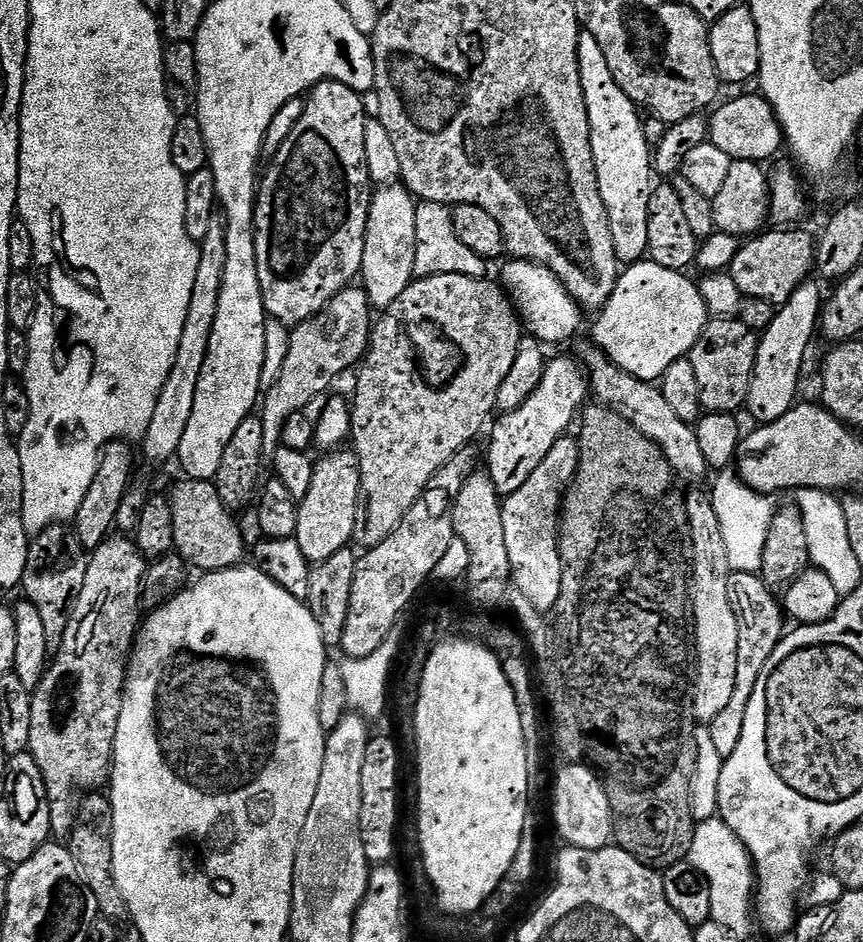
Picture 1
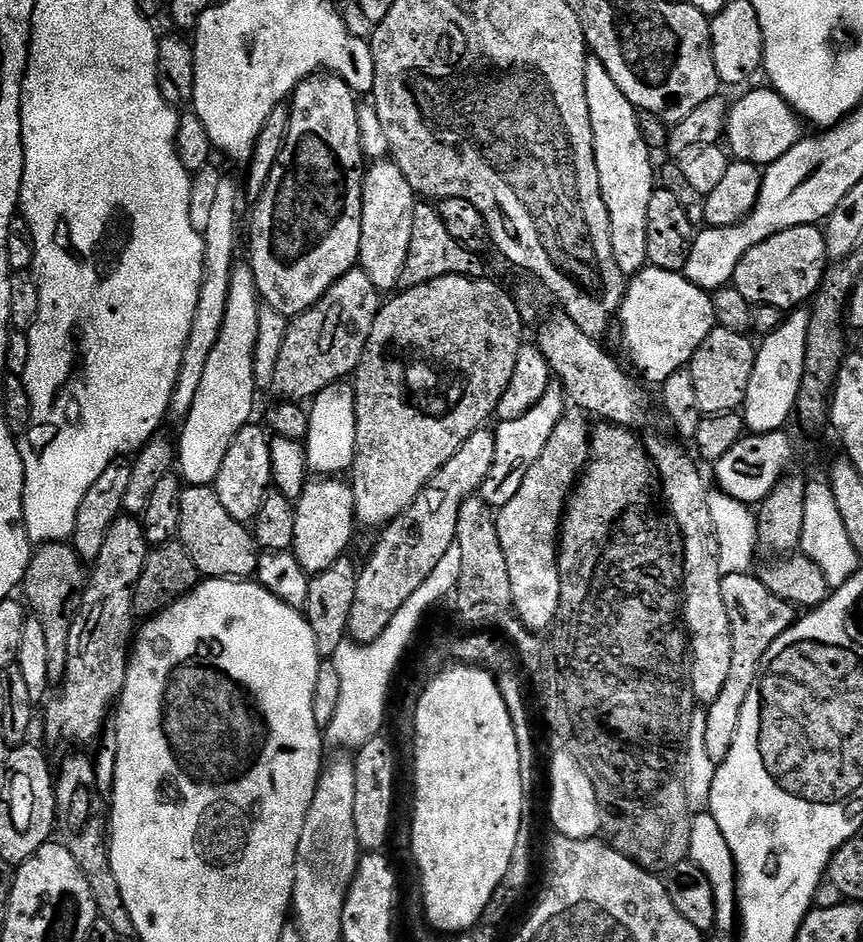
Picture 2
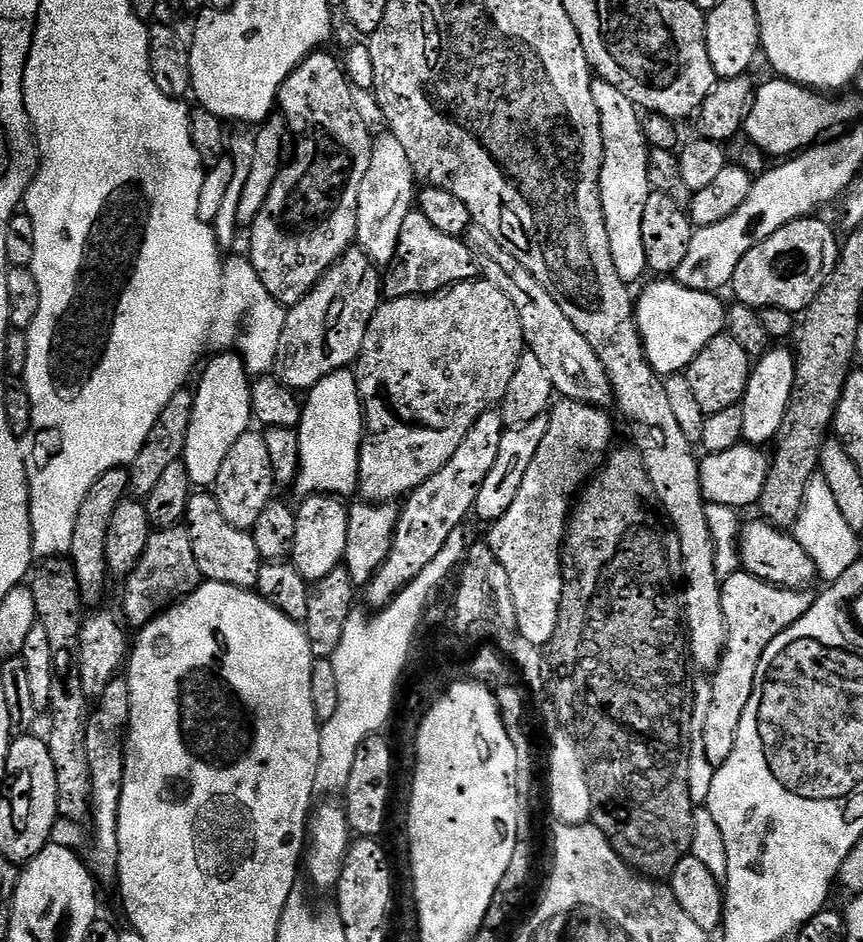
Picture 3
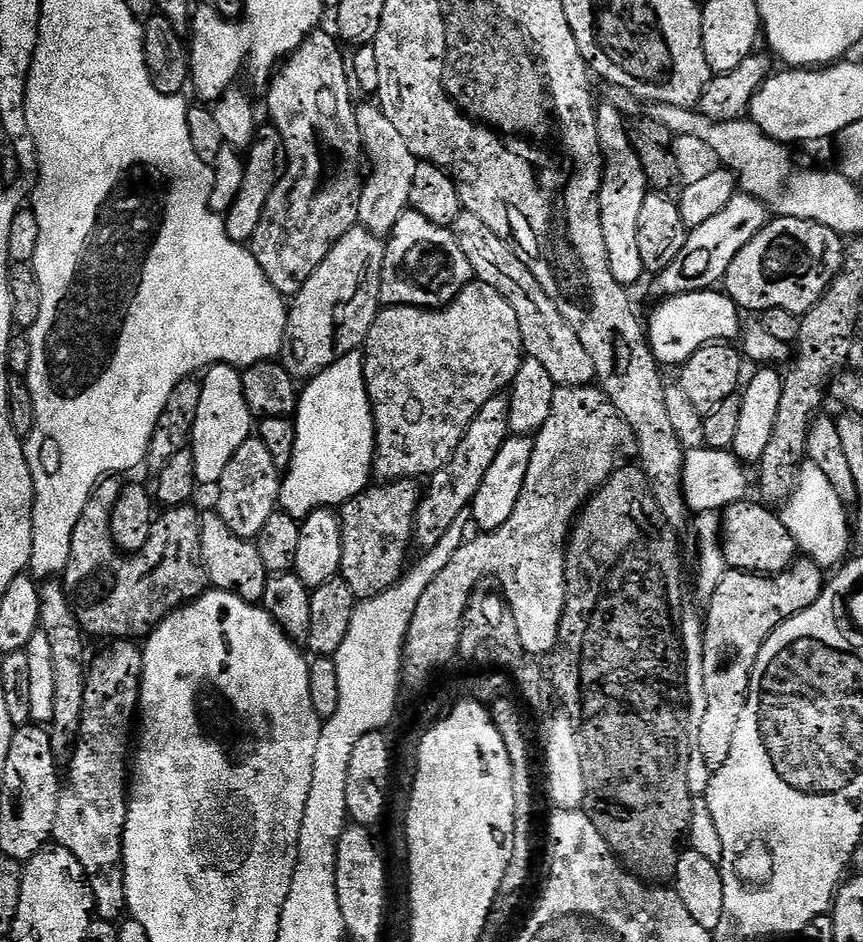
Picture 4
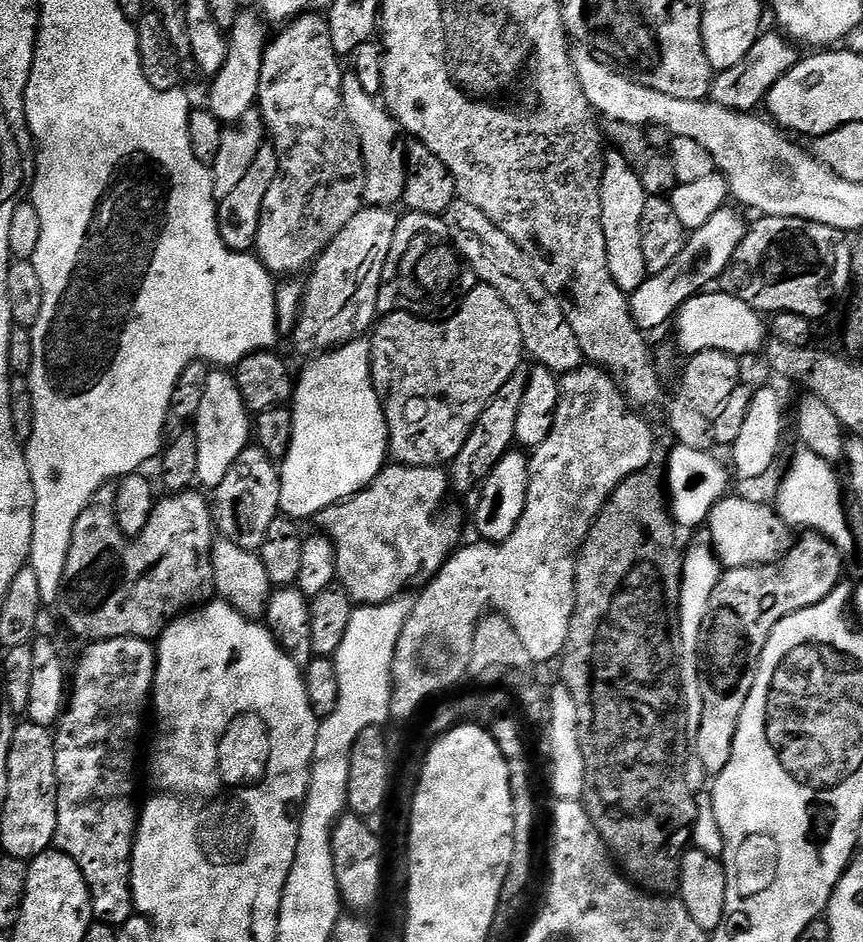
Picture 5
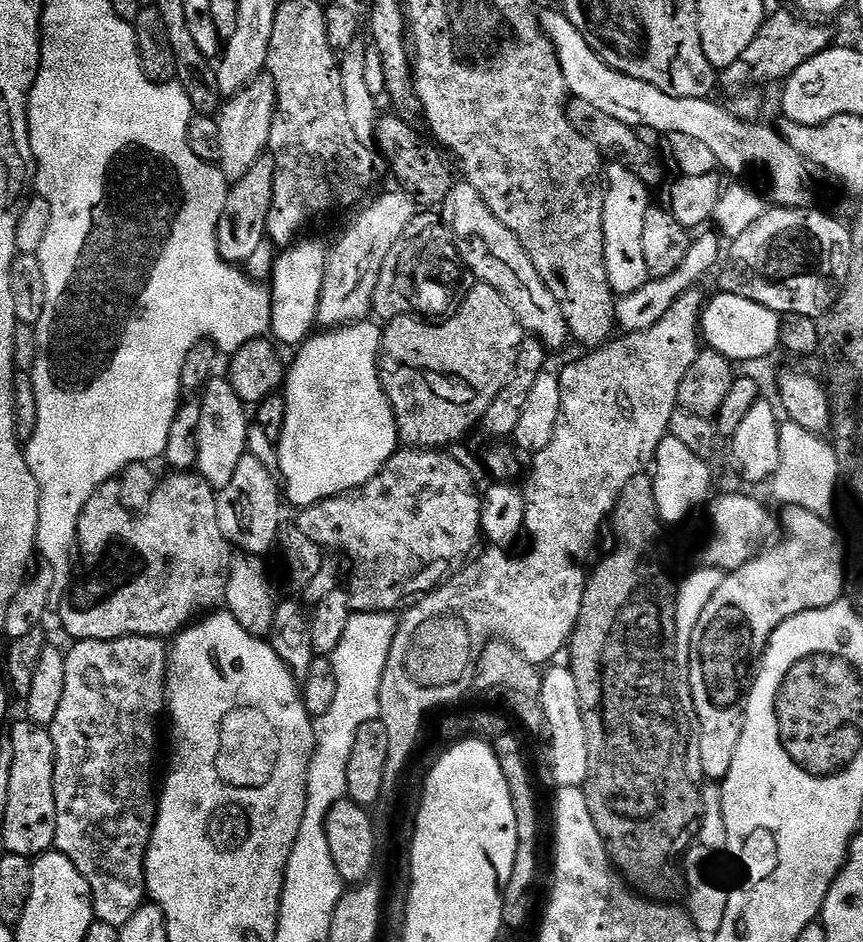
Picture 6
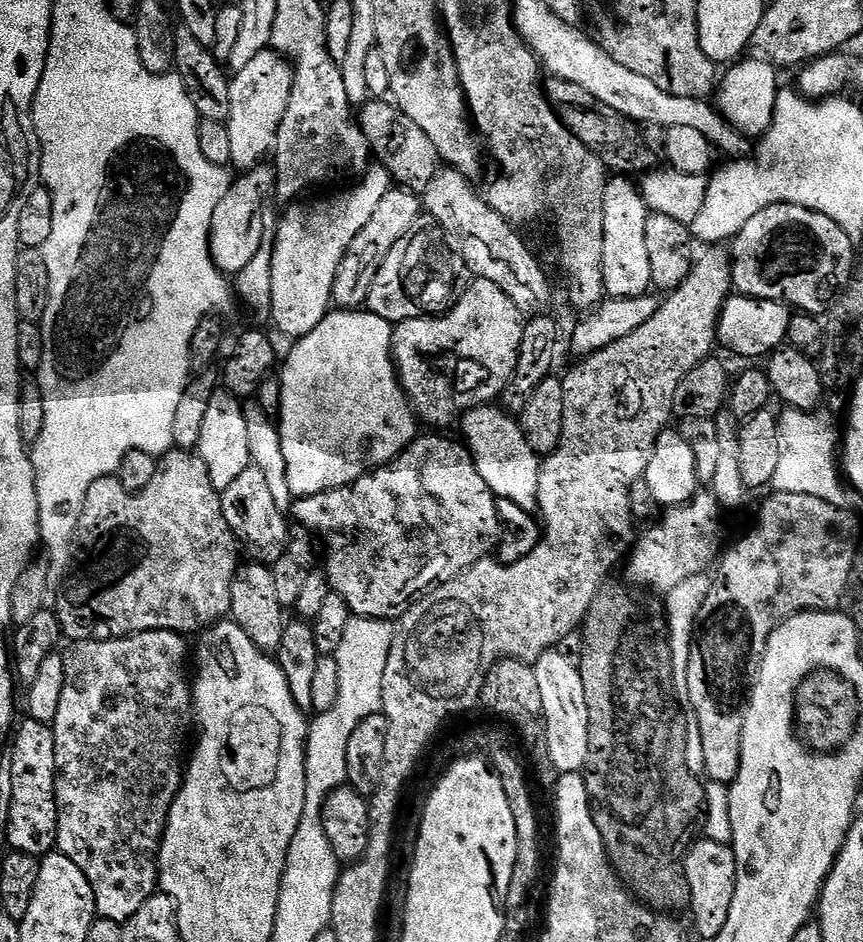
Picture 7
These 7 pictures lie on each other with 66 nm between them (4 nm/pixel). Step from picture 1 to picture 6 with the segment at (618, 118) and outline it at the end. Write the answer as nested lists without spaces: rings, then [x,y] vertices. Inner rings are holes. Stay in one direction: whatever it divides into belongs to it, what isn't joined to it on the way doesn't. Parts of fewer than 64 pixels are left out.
[[[615,162],[607,165],[602,210],[604,261],[606,278],[617,297],[642,290],[642,286],[650,279],[646,270],[646,257],[642,254],[642,222],[646,222],[646,210],[650,206],[648,192],[649,185],[641,182],[626,166]]]

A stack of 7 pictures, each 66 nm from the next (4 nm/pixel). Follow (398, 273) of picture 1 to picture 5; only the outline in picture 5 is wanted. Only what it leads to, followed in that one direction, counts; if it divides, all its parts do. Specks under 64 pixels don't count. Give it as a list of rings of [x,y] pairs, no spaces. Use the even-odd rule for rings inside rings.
[[[352,74],[345,75],[342,82],[342,102],[346,118],[350,118],[364,155],[365,201],[372,206],[396,206],[396,203],[399,205],[404,198],[404,187],[408,184],[408,170],[405,153],[396,145],[398,125],[392,113],[369,92],[367,83],[361,77],[359,80]]]

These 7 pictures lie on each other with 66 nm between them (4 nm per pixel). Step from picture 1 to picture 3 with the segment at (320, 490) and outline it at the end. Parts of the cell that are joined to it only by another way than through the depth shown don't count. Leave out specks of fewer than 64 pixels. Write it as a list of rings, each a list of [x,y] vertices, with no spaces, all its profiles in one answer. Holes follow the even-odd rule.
[[[317,494],[305,496],[299,501],[296,513],[296,530],[294,533],[294,550],[290,562],[302,574],[302,578],[315,582],[326,578],[330,570],[344,564],[346,538],[348,537],[348,508],[343,499]]]

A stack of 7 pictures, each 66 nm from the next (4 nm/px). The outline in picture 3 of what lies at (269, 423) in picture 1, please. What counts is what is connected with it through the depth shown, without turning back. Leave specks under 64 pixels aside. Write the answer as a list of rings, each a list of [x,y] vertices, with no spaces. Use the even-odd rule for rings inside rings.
[[[353,246],[345,252],[342,259],[332,265],[332,269],[304,295],[297,304],[287,309],[286,326],[282,326],[282,342],[278,342],[275,375],[279,376],[287,388],[293,390],[311,390],[322,378],[355,365],[362,350],[362,338],[374,318],[376,307],[382,303],[382,272],[373,264],[359,246]]]

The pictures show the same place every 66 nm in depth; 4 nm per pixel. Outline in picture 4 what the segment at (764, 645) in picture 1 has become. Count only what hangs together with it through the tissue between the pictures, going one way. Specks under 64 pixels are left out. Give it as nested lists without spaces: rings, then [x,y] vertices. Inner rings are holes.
[[[800,558],[785,572],[777,576],[753,574],[739,570],[729,570],[718,582],[712,596],[707,597],[708,622],[704,625],[704,656],[698,662],[698,672],[702,677],[702,695],[706,698],[706,716],[698,737],[698,748],[706,760],[706,766],[712,770],[721,768],[730,758],[730,750],[734,746],[734,730],[738,727],[738,718],[742,718],[742,710],[746,706],[746,698],[750,690],[750,682],[754,674],[754,666],[758,662],[758,654],[770,638],[773,630],[783,620],[797,616],[802,610],[814,606],[826,587],[826,572],[819,564],[807,558]]]

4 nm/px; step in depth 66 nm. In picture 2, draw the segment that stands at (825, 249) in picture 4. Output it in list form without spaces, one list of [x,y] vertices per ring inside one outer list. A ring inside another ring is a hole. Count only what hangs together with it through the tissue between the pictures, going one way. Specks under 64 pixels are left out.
[[[814,224],[794,226],[774,234],[774,238],[766,238],[766,242],[758,242],[758,246],[749,250],[742,262],[738,262],[732,284],[749,305],[765,304],[793,310],[816,295],[829,263],[823,231]]]

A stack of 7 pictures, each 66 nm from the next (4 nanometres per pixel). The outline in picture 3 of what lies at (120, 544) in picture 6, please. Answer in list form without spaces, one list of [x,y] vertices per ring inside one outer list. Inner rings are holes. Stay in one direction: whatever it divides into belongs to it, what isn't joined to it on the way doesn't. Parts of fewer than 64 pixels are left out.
[[[115,468],[94,486],[90,486],[90,494],[86,494],[86,502],[82,502],[82,510],[78,510],[78,522],[74,522],[74,542],[70,559],[72,569],[76,572],[76,578],[80,583],[80,599],[85,605],[96,604],[104,596],[104,583],[110,580],[108,563],[106,562],[106,534],[110,514],[114,514],[114,506],[118,506],[120,500],[125,499],[129,491],[129,473],[124,468]],[[175,526],[153,531],[138,566],[123,581],[124,612],[122,616],[129,625],[149,624],[155,616],[196,591],[202,583],[198,562],[194,562],[194,546],[190,546],[187,528]]]

